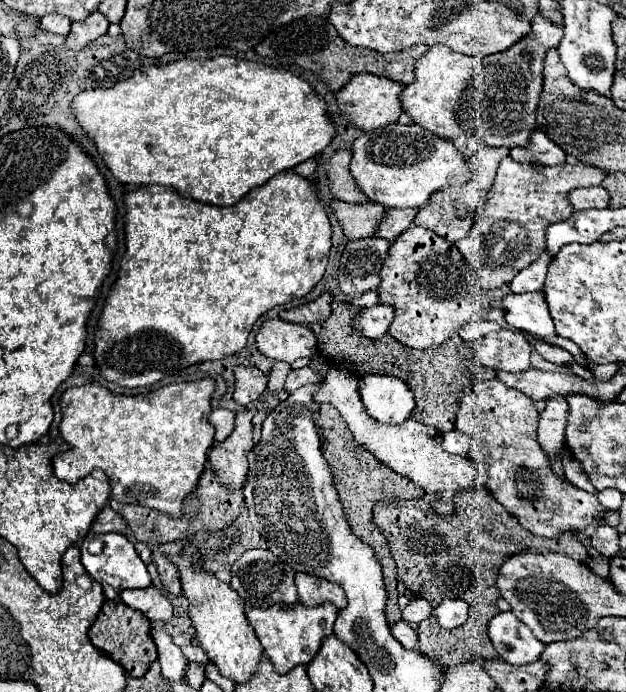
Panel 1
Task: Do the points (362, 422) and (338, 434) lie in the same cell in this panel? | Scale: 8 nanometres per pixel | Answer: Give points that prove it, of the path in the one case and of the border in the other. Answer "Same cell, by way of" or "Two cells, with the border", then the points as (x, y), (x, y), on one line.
Two cells, with the border (319, 403), (328, 403), (334, 406), (348, 425), (348, 430), (350, 430), (354, 440), (362, 448), (370, 451), (374, 458), (378, 459)

